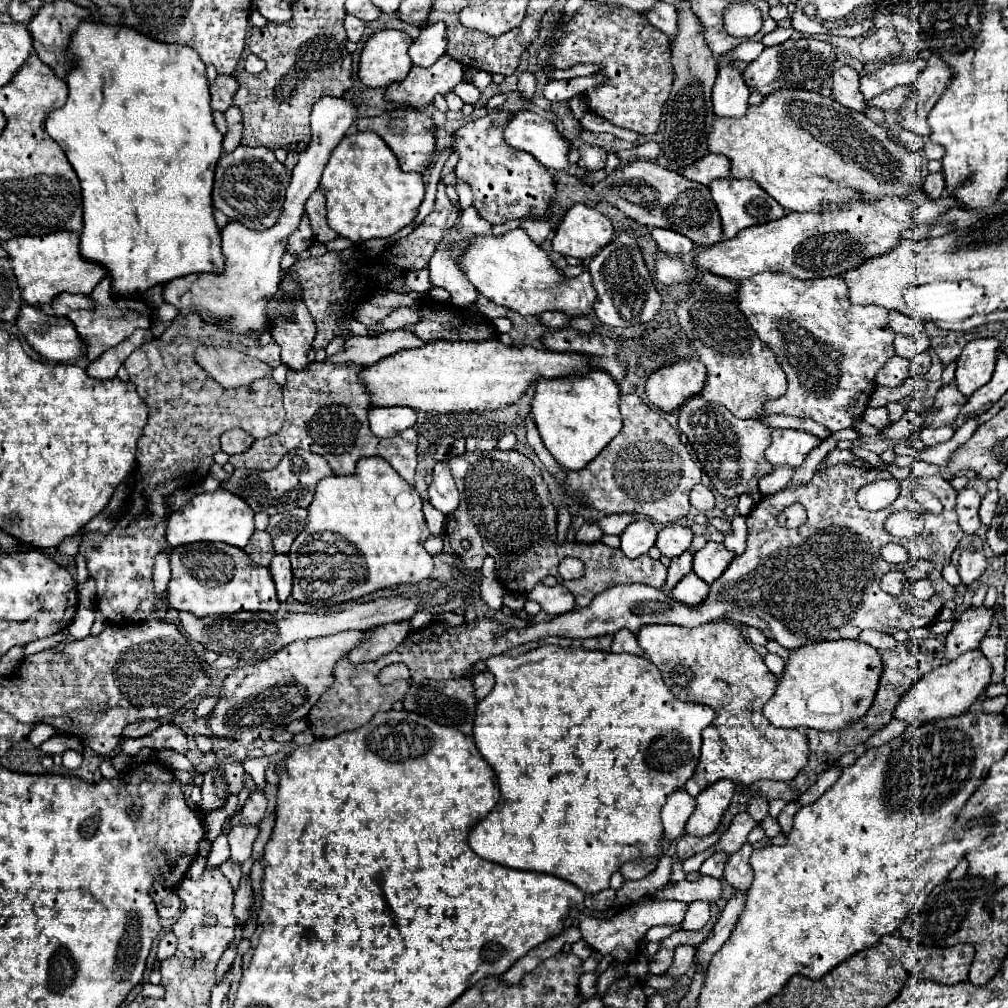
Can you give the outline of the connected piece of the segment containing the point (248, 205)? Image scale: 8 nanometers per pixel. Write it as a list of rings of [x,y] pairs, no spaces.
[[[238,146],[234,152],[218,160],[212,190],[214,206],[250,230],[266,230],[276,224],[278,214],[282,212],[288,182],[290,172],[274,158],[272,150]]]

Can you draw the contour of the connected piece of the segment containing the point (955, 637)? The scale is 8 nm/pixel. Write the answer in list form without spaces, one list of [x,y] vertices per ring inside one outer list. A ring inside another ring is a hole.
[[[970,606],[962,612],[962,616],[954,622],[952,630],[946,636],[946,660],[954,660],[960,654],[974,650],[980,646],[980,640],[986,636],[992,624],[992,608],[986,606]]]

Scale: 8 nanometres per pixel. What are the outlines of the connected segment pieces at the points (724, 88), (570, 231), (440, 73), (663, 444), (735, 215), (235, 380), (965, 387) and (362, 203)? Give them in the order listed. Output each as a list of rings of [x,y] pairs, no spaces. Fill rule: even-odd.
[[[722,60],[718,62],[718,78],[712,90],[712,106],[718,116],[740,118],[748,108],[750,88],[742,72],[736,68],[736,62]]]
[[[574,204],[556,228],[552,246],[562,256],[592,258],[614,236],[608,216],[586,204]]]
[[[444,54],[430,68],[412,66],[410,74],[402,82],[386,86],[384,98],[388,102],[418,110],[430,106],[436,94],[444,96],[452,92],[458,82],[462,82],[462,66]]]
[[[626,394],[620,398],[620,412],[622,412],[622,432],[582,470],[564,470],[566,478],[560,484],[564,496],[572,502],[582,504],[584,508],[592,508],[602,514],[620,514],[620,512],[632,512],[632,514],[644,514],[650,516],[654,522],[660,524],[674,524],[680,518],[684,518],[690,510],[690,490],[700,482],[702,464],[690,456],[688,448],[682,444],[678,432],[666,422],[666,418],[648,406],[638,394]]]
[[[718,178],[710,182],[710,192],[716,202],[716,208],[722,218],[722,234],[724,238],[734,238],[740,230],[772,222],[784,216],[784,208],[770,198],[754,180],[736,180],[736,178]]]
[[[198,348],[198,364],[212,376],[228,376],[226,388],[248,386],[254,380],[272,376],[272,368],[242,352],[228,348]]]
[[[978,338],[964,346],[962,354],[956,360],[956,384],[964,396],[974,394],[992,378],[998,348],[998,338]]]
[[[358,132],[340,140],[340,144],[332,150],[332,156],[322,172],[320,190],[326,196],[326,210],[328,210],[328,226],[336,230],[340,236],[362,244],[370,238],[388,238],[394,236],[400,228],[408,226],[424,200],[424,182],[418,172],[402,172],[398,160],[394,158],[392,150],[386,142],[374,132]]]

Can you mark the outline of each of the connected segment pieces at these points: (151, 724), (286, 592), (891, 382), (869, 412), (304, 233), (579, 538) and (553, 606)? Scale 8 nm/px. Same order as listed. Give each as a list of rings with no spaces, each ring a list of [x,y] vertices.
[[[136,720],[124,728],[122,736],[124,738],[142,738],[142,736],[154,732],[158,726],[160,726],[158,720]]]
[[[274,554],[274,560],[270,564],[270,572],[274,576],[278,600],[284,602],[292,592],[292,568],[290,568],[288,554]]]
[[[892,356],[876,374],[876,384],[884,384],[884,386],[900,386],[902,380],[908,376],[908,366],[910,360],[900,358],[900,356]]]
[[[866,408],[864,416],[862,416],[864,422],[868,422],[870,426],[874,428],[888,428],[890,426],[890,416],[888,416],[888,410],[886,408]]]
[[[304,218],[304,228],[298,228],[298,230],[290,236],[288,252],[292,252],[292,254],[300,254],[300,252],[308,250],[312,244],[314,244],[312,226],[310,226],[310,220],[308,220],[308,218]]]
[[[586,524],[582,526],[578,532],[576,532],[576,542],[582,542],[582,544],[592,544],[592,542],[598,542],[602,536],[602,530],[598,526],[592,526],[592,524]]]
[[[538,582],[530,592],[524,594],[528,600],[538,602],[542,606],[544,612],[552,614],[552,616],[560,616],[566,614],[570,610],[574,610],[574,596],[562,586],[546,586],[542,582]]]

